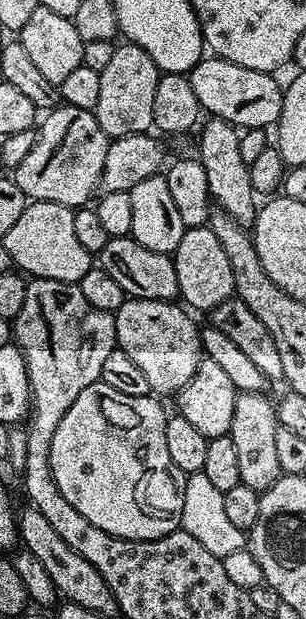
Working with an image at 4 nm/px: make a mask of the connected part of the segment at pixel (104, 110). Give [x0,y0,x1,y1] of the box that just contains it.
[94,42,161,138]

